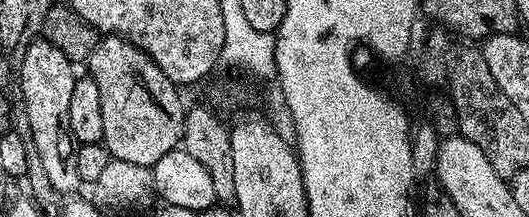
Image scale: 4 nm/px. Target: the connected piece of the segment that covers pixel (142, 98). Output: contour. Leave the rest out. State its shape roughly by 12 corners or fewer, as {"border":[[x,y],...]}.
{"border":[[102,36],[88,60],[111,159],[153,168],[187,107],[144,51]]}

